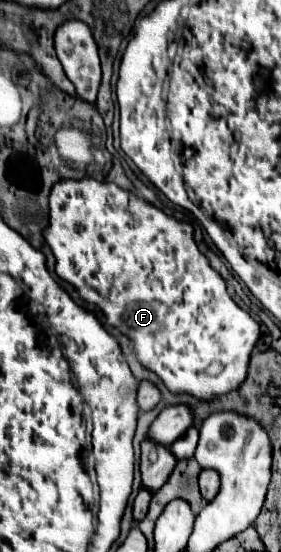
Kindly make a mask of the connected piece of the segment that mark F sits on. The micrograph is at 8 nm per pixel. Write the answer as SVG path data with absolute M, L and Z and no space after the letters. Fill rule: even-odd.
M91 176L53 184L49 194L49 224L43 230L43 238L55 256L55 274L69 282L81 300L99 306L107 322L133 342L139 364L155 372L169 392L191 394L197 400L213 402L217 396L237 390L243 384L261 330L231 300L225 280L209 264L207 256L199 252L193 234L195 228L189 222L167 216L137 194ZM213 360L223 362L223 372L217 376L199 376Z

